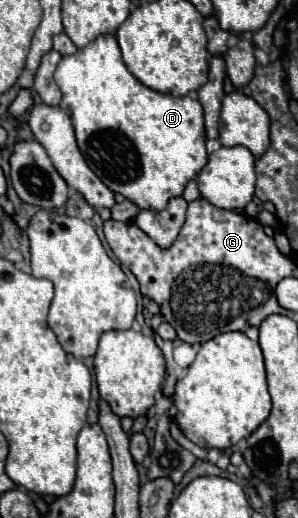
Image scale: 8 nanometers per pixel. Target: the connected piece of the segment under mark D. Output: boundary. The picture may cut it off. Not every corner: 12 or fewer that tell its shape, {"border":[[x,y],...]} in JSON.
{"border":[[115,35],[55,69],[89,169],[165,209],[207,163],[201,103],[145,87]]}

